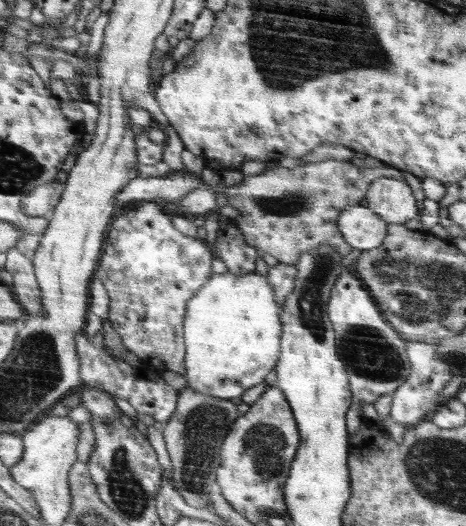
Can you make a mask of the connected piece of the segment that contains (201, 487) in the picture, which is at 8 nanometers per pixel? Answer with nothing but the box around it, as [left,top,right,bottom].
[163,388,240,510]

